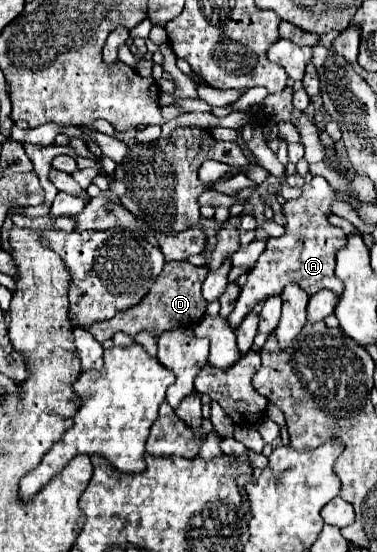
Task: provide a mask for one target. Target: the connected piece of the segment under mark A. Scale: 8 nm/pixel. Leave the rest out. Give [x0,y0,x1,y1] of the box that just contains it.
[229,177,347,327]

